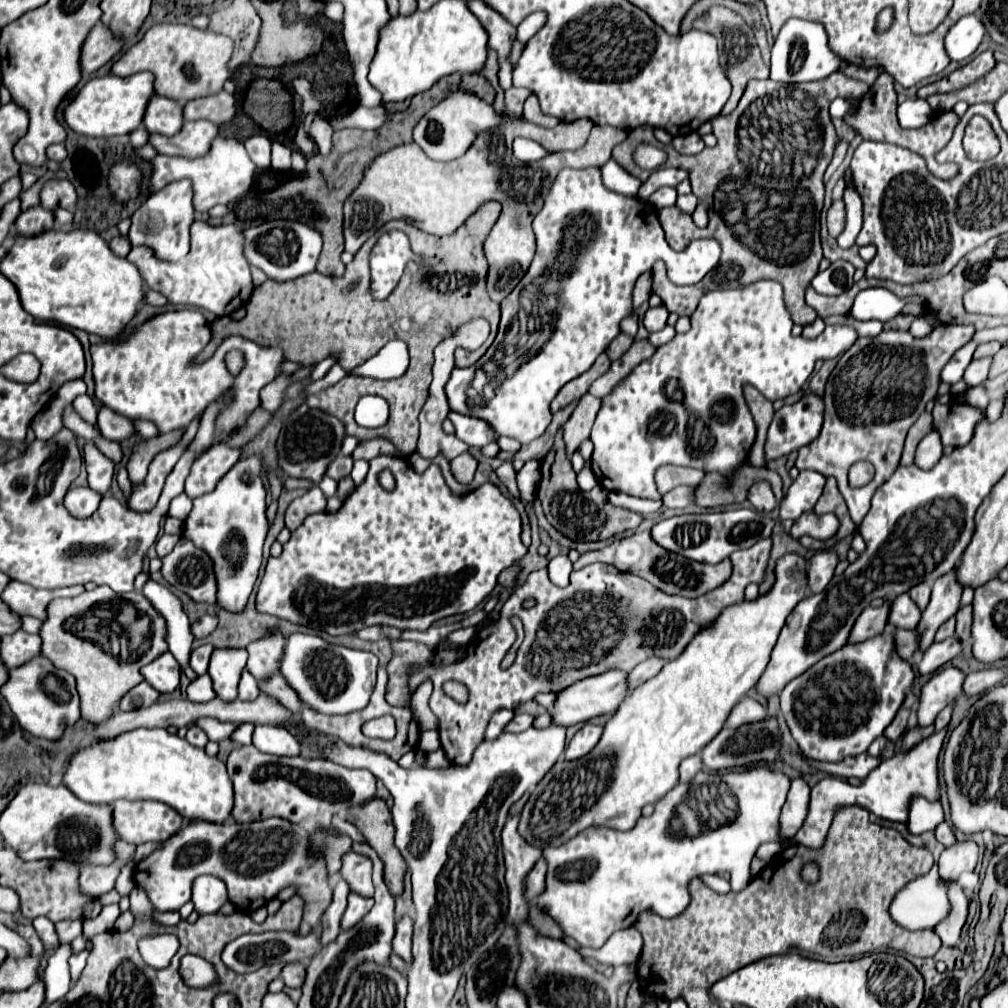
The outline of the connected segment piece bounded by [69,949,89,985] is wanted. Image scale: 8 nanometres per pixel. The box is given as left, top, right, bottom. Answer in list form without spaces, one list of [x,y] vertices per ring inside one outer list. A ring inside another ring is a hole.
[[[85,949],[85,951],[77,953],[77,955],[71,955],[71,959],[69,959],[71,983],[73,983],[73,985],[79,981],[79,975],[81,975],[81,971],[83,971],[83,967],[85,967],[85,959],[87,959],[87,955],[89,955],[89,949]]]

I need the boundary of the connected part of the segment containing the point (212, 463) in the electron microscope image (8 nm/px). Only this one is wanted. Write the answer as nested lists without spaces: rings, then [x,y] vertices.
[[[215,445],[207,449],[191,467],[189,477],[185,479],[185,493],[191,499],[197,499],[205,493],[211,493],[217,481],[239,461],[241,449],[227,445]]]

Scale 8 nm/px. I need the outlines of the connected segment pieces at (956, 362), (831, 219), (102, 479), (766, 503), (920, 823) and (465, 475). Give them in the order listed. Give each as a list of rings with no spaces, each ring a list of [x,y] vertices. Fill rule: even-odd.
[[[969,343],[963,345],[963,349],[957,351],[955,357],[943,367],[941,379],[943,379],[945,383],[949,383],[949,385],[959,383],[961,377],[963,377],[963,373],[965,373],[965,369],[969,367],[969,361],[971,361],[971,357],[973,357],[973,351],[975,351],[975,349],[969,349]]]
[[[842,199],[833,201],[833,205],[829,207],[827,227],[831,237],[837,237],[845,229],[845,203]]]
[[[93,443],[85,445],[85,463],[87,463],[89,487],[97,493],[105,493],[111,485],[115,463],[109,457],[105,457]]]
[[[759,481],[755,483],[751,489],[749,489],[749,495],[747,495],[749,503],[759,511],[759,513],[769,513],[777,507],[777,501],[773,497],[773,491],[769,487],[767,481]]]
[[[915,795],[909,803],[907,831],[911,835],[921,835],[933,831],[943,821],[943,807],[939,801],[929,801],[923,795]]]
[[[467,453],[467,459],[453,459],[453,477],[463,485],[471,483],[475,469],[477,469],[477,461],[471,453]]]

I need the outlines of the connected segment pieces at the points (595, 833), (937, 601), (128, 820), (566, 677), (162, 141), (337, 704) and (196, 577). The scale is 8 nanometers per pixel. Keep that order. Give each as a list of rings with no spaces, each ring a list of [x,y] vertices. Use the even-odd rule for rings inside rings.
[[[759,765],[757,769],[751,769],[751,771],[743,771],[743,773],[699,773],[691,783],[679,783],[675,785],[657,805],[655,805],[655,813],[651,817],[641,817],[635,825],[633,831],[627,831],[627,833],[621,833],[621,831],[611,831],[611,829],[597,829],[597,827],[591,827],[587,831],[583,831],[581,835],[577,835],[575,839],[567,841],[565,845],[561,847],[549,847],[543,851],[543,855],[547,857],[547,863],[549,863],[549,871],[547,871],[547,889],[545,893],[537,899],[537,905],[547,911],[565,931],[567,937],[573,937],[579,945],[583,947],[593,947],[593,949],[599,949],[601,945],[605,945],[605,941],[619,929],[623,929],[627,925],[627,917],[631,915],[631,925],[637,921],[637,917],[643,913],[643,911],[651,911],[651,913],[657,913],[659,917],[663,919],[673,919],[673,917],[679,917],[681,913],[685,913],[685,909],[689,907],[689,901],[691,901],[691,895],[689,895],[689,883],[691,879],[695,877],[701,877],[701,875],[707,875],[707,873],[731,873],[731,879],[733,879],[733,887],[737,887],[737,891],[745,889],[745,885],[749,883],[749,865],[755,857],[755,851],[761,843],[767,843],[767,841],[777,841],[777,827],[779,827],[779,813],[781,813],[781,807],[785,803],[785,797],[787,797],[787,791],[789,791],[789,779],[783,775],[783,773],[777,773],[773,771],[771,767],[767,765]]]
[[[947,573],[945,577],[939,577],[931,591],[931,601],[927,609],[921,615],[921,621],[917,625],[917,637],[919,637],[919,653],[923,653],[935,637],[935,631],[941,623],[945,623],[949,617],[953,617],[959,609],[961,599],[961,585],[955,581],[955,573]]]
[[[115,801],[113,825],[115,825],[119,839],[133,843],[133,845],[143,845],[149,841],[155,841],[155,843],[167,841],[181,829],[183,819],[175,809],[171,809],[169,805],[161,805],[157,801]]]
[[[763,539],[759,543],[755,543],[749,549],[741,549],[735,551],[731,555],[733,561],[733,575],[719,585],[715,591],[705,593],[703,597],[697,599],[687,599],[687,597],[679,597],[679,595],[667,595],[663,591],[659,591],[657,587],[653,587],[649,581],[631,575],[631,573],[621,573],[619,569],[615,569],[613,565],[605,565],[605,563],[593,563],[583,567],[581,571],[573,571],[571,573],[571,585],[565,589],[555,587],[549,577],[547,577],[547,569],[535,571],[529,575],[527,583],[519,585],[511,597],[505,601],[503,609],[501,609],[501,619],[497,625],[491,627],[483,627],[477,637],[473,637],[469,641],[469,645],[465,647],[465,657],[453,665],[419,665],[419,667],[411,667],[409,669],[409,691],[415,691],[423,681],[433,683],[435,693],[433,693],[433,713],[439,717],[439,733],[441,733],[441,747],[447,755],[447,759],[453,765],[465,765],[471,761],[473,751],[477,749],[479,743],[483,743],[485,739],[485,729],[489,725],[489,719],[495,711],[499,709],[517,709],[521,703],[531,701],[537,693],[559,693],[561,689],[567,689],[569,685],[591,677],[591,675],[599,675],[605,673],[609,669],[623,669],[623,671],[631,671],[633,667],[637,667],[641,661],[645,661],[651,655],[659,655],[665,659],[675,659],[677,655],[683,653],[683,649],[691,643],[691,639],[705,627],[709,627],[713,621],[717,621],[717,617],[721,615],[721,611],[725,607],[737,605],[741,601],[745,601],[745,587],[749,583],[757,583],[761,585],[765,581],[765,569],[769,563],[769,553],[771,553],[771,539]],[[527,599],[535,599],[535,605],[531,609],[525,609],[523,603]],[[517,615],[523,625],[525,625],[525,641],[521,643],[519,651],[517,651],[517,659],[515,663],[507,669],[501,671],[501,659],[505,657],[505,653],[509,651],[511,645],[503,645],[503,639],[509,641],[509,617]],[[445,681],[459,681],[469,689],[469,701],[465,705],[457,705],[451,697],[447,697],[441,689],[441,685]]]
[[[187,121],[185,127],[173,135],[151,135],[149,143],[161,155],[177,155],[177,157],[203,157],[209,153],[211,143],[219,137],[219,127],[211,121]]]
[[[291,633],[285,643],[279,673],[289,681],[289,687],[295,689],[303,705],[325,715],[345,715],[361,711],[369,703],[369,695],[375,687],[377,657],[369,651],[327,643],[317,635]]]
[[[181,537],[175,549],[163,557],[161,573],[169,585],[187,593],[193,601],[217,601],[213,561],[209,561],[209,555],[197,549],[187,537]]]

